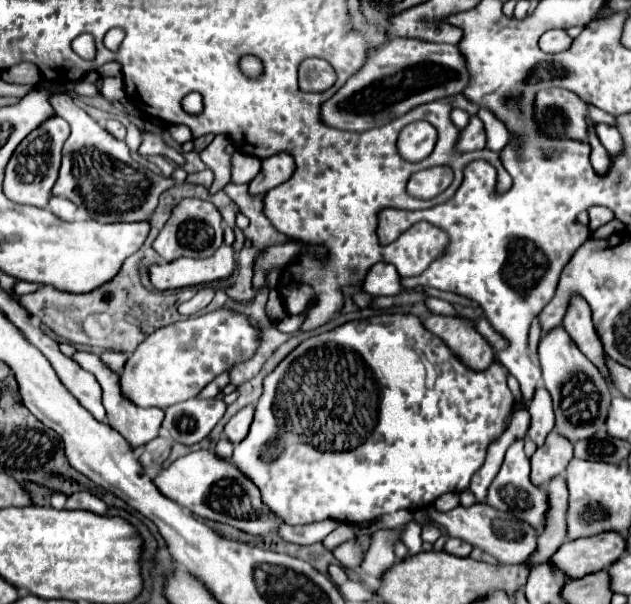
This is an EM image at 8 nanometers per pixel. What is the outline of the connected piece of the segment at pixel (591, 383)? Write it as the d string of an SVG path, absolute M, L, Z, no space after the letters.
M556 327L542 337L538 357L542 365L544 387L552 395L554 403L554 429L560 435L566 435L566 439L570 439L574 445L578 443L578 439L590 439L590 435L596 435L600 425L606 421L612 401L608 383L606 379L602 379L602 373L580 353L580 349L564 331L564 327Z

